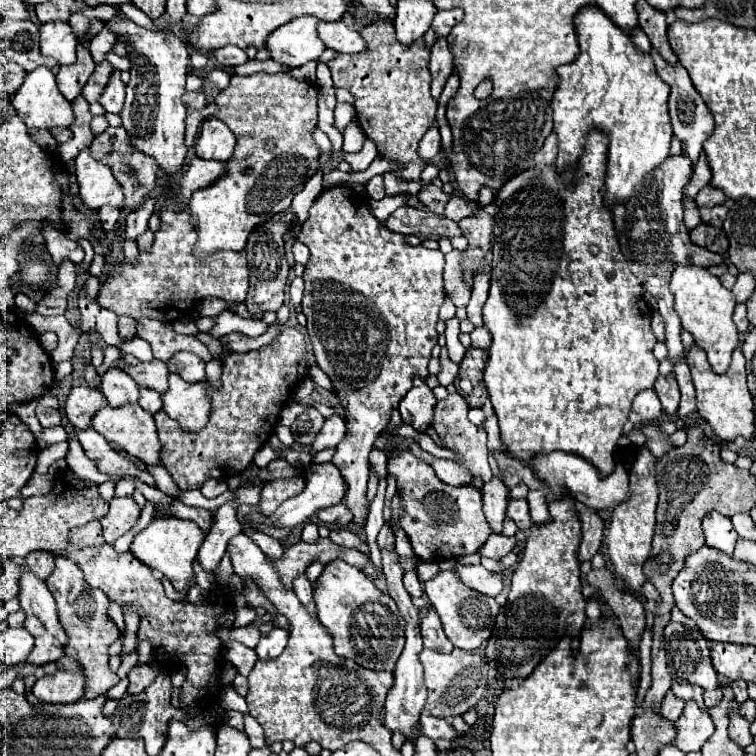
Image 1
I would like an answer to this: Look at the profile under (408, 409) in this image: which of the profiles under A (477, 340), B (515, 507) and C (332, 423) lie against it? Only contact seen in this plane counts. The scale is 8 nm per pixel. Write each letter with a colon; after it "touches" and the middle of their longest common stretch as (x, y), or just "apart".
A: apart
B: apart
C: apart

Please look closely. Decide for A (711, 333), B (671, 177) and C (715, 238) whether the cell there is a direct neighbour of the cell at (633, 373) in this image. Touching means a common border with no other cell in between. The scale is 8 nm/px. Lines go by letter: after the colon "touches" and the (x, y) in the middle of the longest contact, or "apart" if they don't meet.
A: apart
B: touches (628, 264)
C: apart

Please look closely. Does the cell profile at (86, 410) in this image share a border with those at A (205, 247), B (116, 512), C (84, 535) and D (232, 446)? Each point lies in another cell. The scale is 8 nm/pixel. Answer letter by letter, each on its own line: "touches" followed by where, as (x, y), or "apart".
A: apart
B: apart
C: apart
D: apart

